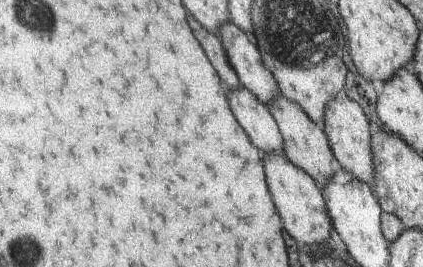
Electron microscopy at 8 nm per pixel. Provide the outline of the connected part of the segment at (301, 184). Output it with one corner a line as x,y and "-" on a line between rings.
266,153
266,175
270,184
270,191
274,203
277,205
279,214
286,223
289,235
301,245
312,249
312,245
321,245
330,240
330,231
333,227
333,219
330,217
329,209
324,193
317,180
304,169
292,163
286,155
278,153

